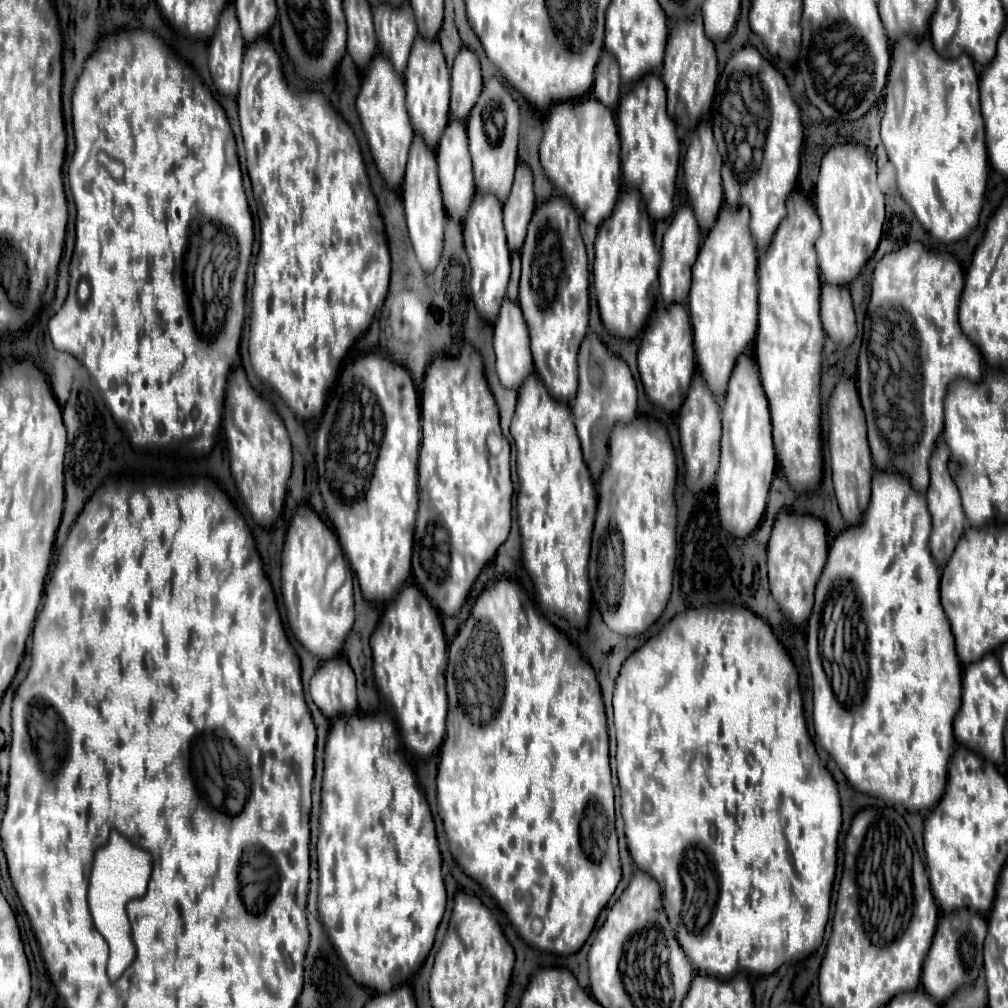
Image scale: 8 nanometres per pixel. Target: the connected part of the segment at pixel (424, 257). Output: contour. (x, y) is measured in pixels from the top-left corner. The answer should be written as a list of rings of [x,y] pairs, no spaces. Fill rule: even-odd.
[[[419,134],[415,136],[415,140],[411,144],[407,172],[405,172],[405,180],[401,186],[401,196],[403,196],[405,216],[407,216],[409,238],[411,238],[411,244],[415,248],[417,260],[425,272],[433,272],[439,258],[441,258],[441,250],[443,250],[443,224],[445,224],[447,214],[445,214],[443,198],[441,198],[435,150],[429,148]]]

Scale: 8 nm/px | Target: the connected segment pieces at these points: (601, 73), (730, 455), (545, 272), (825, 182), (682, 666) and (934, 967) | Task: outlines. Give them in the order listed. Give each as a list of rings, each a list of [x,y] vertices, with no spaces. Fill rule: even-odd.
[[[603,50],[601,58],[595,68],[595,84],[593,84],[593,96],[603,102],[607,108],[617,110],[619,104],[619,66],[615,64],[615,58]]]
[[[745,352],[743,356],[739,356],[721,406],[721,416],[721,466],[715,480],[719,516],[723,516],[727,532],[735,532],[735,536],[747,536],[747,532],[751,532],[751,528],[755,528],[755,524],[759,524],[759,520],[763,518],[769,484],[777,470],[769,400],[763,392],[753,352]]]
[[[553,196],[537,204],[521,248],[523,272],[519,304],[529,332],[535,370],[555,400],[569,402],[577,392],[577,352],[589,326],[589,268],[579,232],[579,214],[569,200]]]
[[[847,142],[847,144],[837,144],[829,148],[821,160],[821,170],[813,194],[815,210],[821,218],[821,238],[815,244],[817,258],[819,258],[819,268],[829,284],[849,284],[855,280],[865,266],[865,262],[871,258],[871,254],[877,250],[879,240],[881,240],[881,230],[885,222],[885,196],[877,186],[877,158],[875,154],[857,142]]]
[[[709,606],[687,608],[685,614],[671,622],[667,632],[669,634],[663,640],[651,638],[643,648],[625,660],[613,690],[617,778],[621,786],[621,812],[625,820],[627,848],[635,866],[659,882],[663,890],[663,906],[671,926],[675,928],[677,940],[699,974],[709,974],[715,978],[731,978],[737,970],[747,970],[751,974],[771,974],[781,964],[807,958],[819,948],[823,940],[829,920],[831,888],[837,866],[837,836],[841,828],[841,800],[837,784],[829,770],[821,766],[807,732],[795,664],[781,640],[773,634],[773,628],[761,616],[743,606],[725,606],[719,610],[709,610]],[[685,904],[689,908],[687,912],[683,912]]]
[[[955,910],[945,914],[937,926],[935,940],[927,960],[923,964],[921,984],[925,992],[935,998],[939,1004],[945,1002],[961,984],[975,982],[979,970],[983,968],[983,940],[987,936],[987,920],[985,916],[969,910]]]

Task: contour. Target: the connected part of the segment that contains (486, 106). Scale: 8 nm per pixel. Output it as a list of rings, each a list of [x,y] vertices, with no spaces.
[[[489,78],[483,84],[481,96],[467,118],[467,136],[469,136],[469,152],[473,160],[475,172],[475,188],[477,192],[489,192],[499,196],[505,202],[507,192],[513,184],[513,174],[517,166],[517,138],[519,138],[519,104],[509,94],[509,90],[497,78]]]

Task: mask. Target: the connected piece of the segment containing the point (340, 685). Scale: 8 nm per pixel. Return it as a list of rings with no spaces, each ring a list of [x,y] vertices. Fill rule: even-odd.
[[[345,656],[321,662],[311,678],[311,698],[327,718],[353,714],[357,710],[355,674]]]

